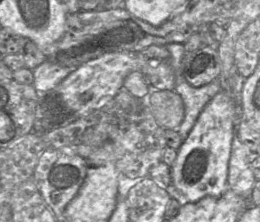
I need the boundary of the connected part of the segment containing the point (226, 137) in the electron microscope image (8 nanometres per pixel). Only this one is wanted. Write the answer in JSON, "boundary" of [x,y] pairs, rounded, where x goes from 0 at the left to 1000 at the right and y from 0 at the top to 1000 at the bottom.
{"boundary":[[[865,410],[835,419],[788,477],[723,613],[681,676],[658,748],[658,829],[715,910],[754,910],[785,887],[842,887],[873,851],[877,739],[888,644],[904,608],[900,455]]]}

